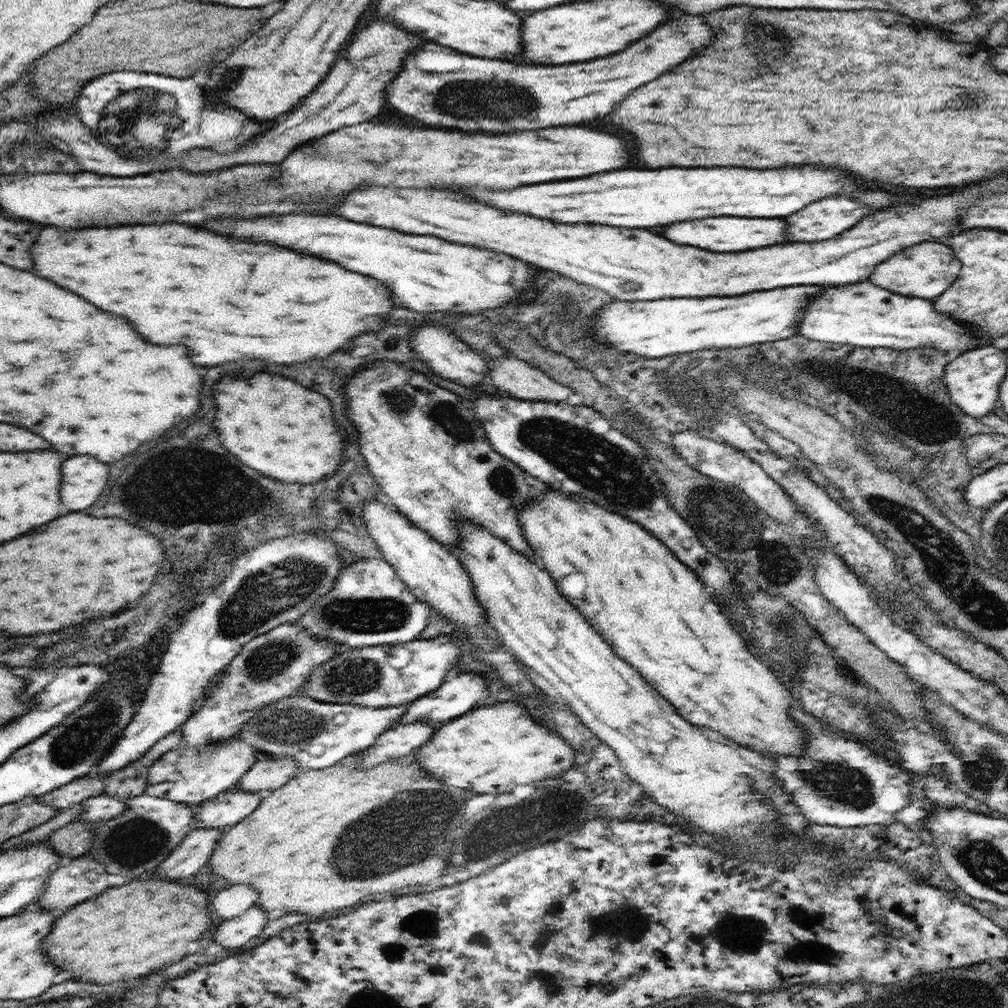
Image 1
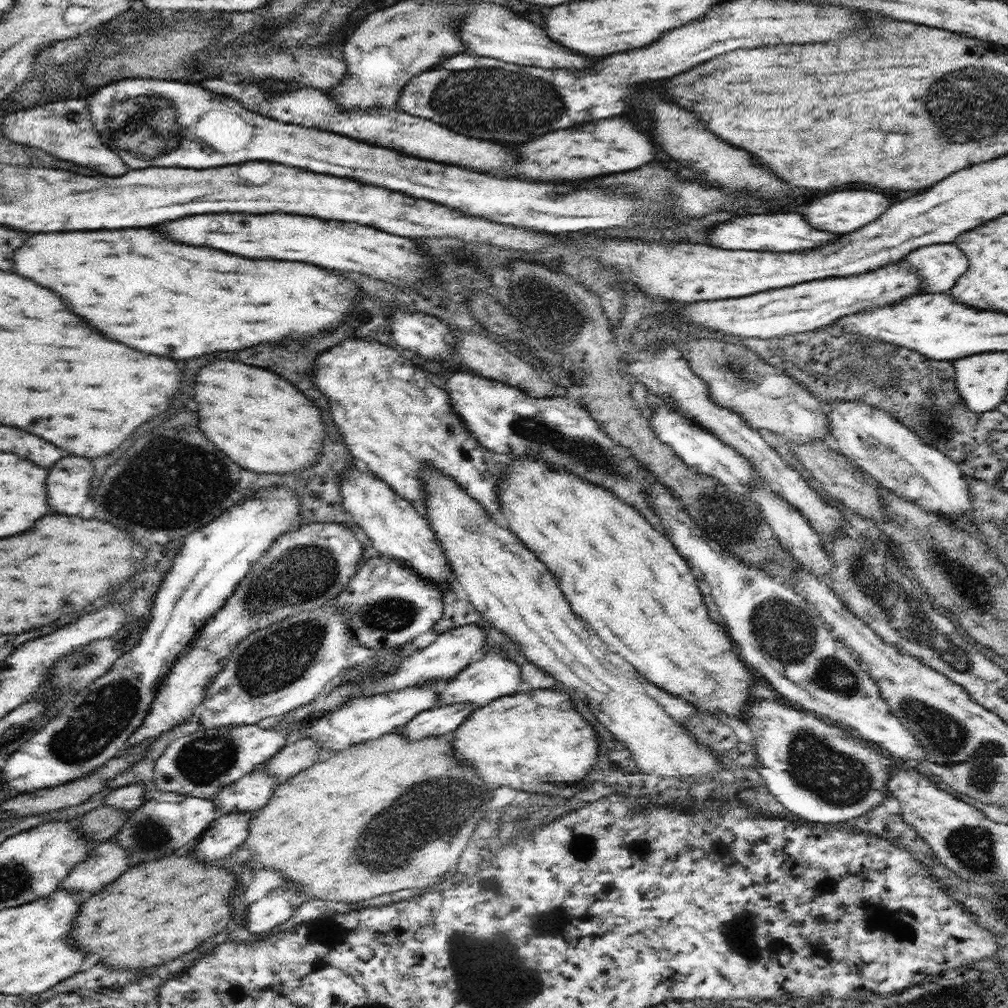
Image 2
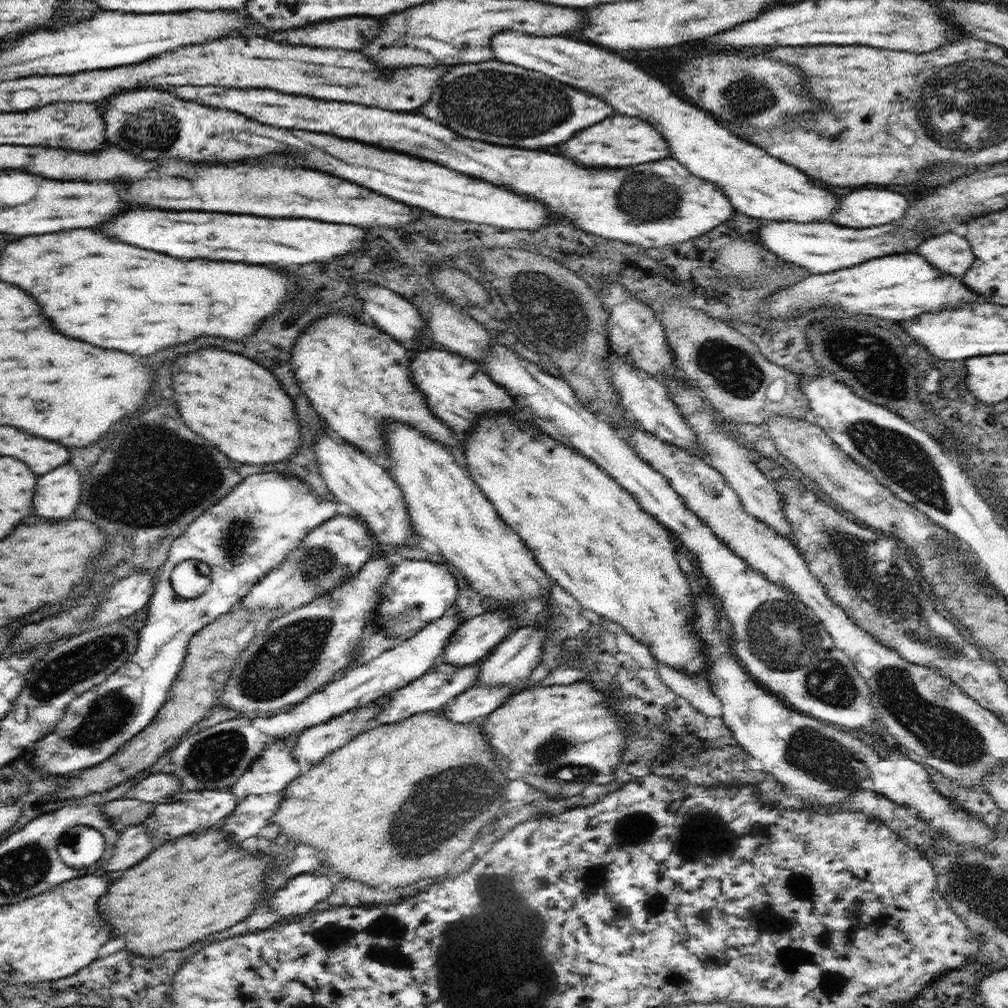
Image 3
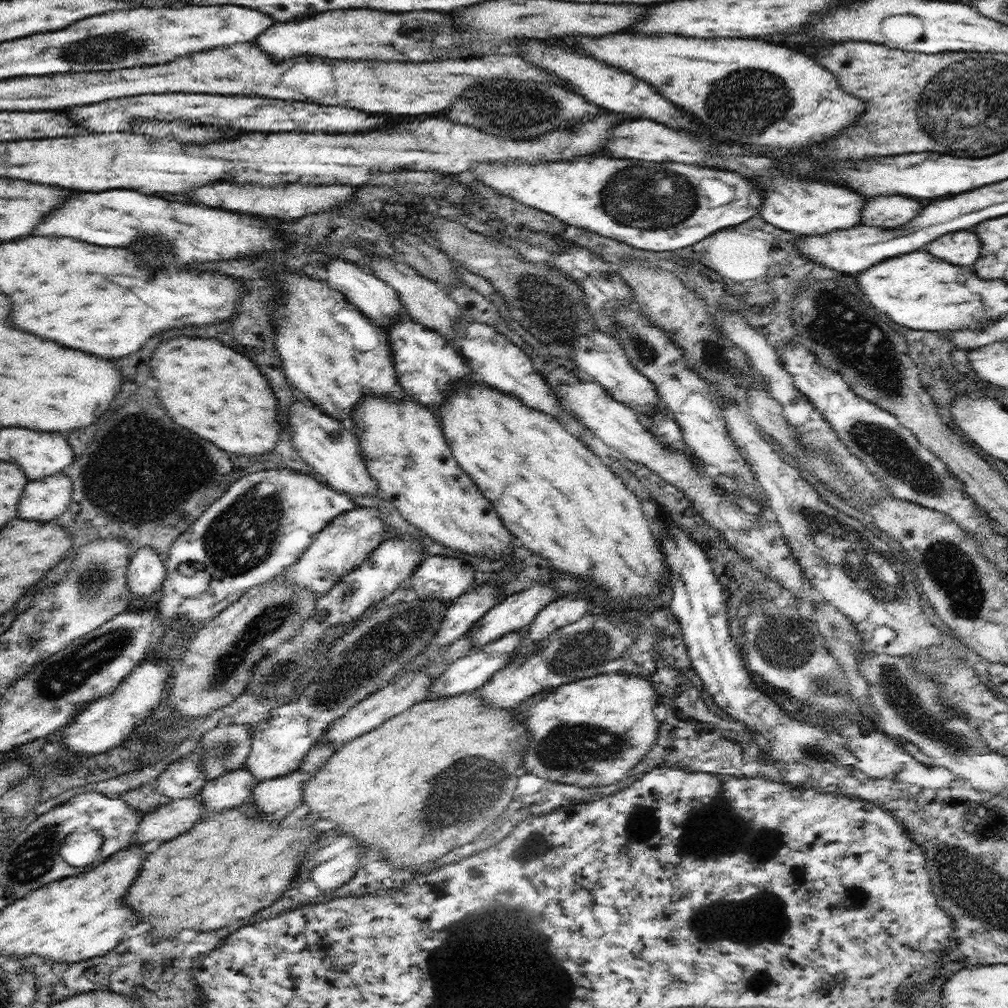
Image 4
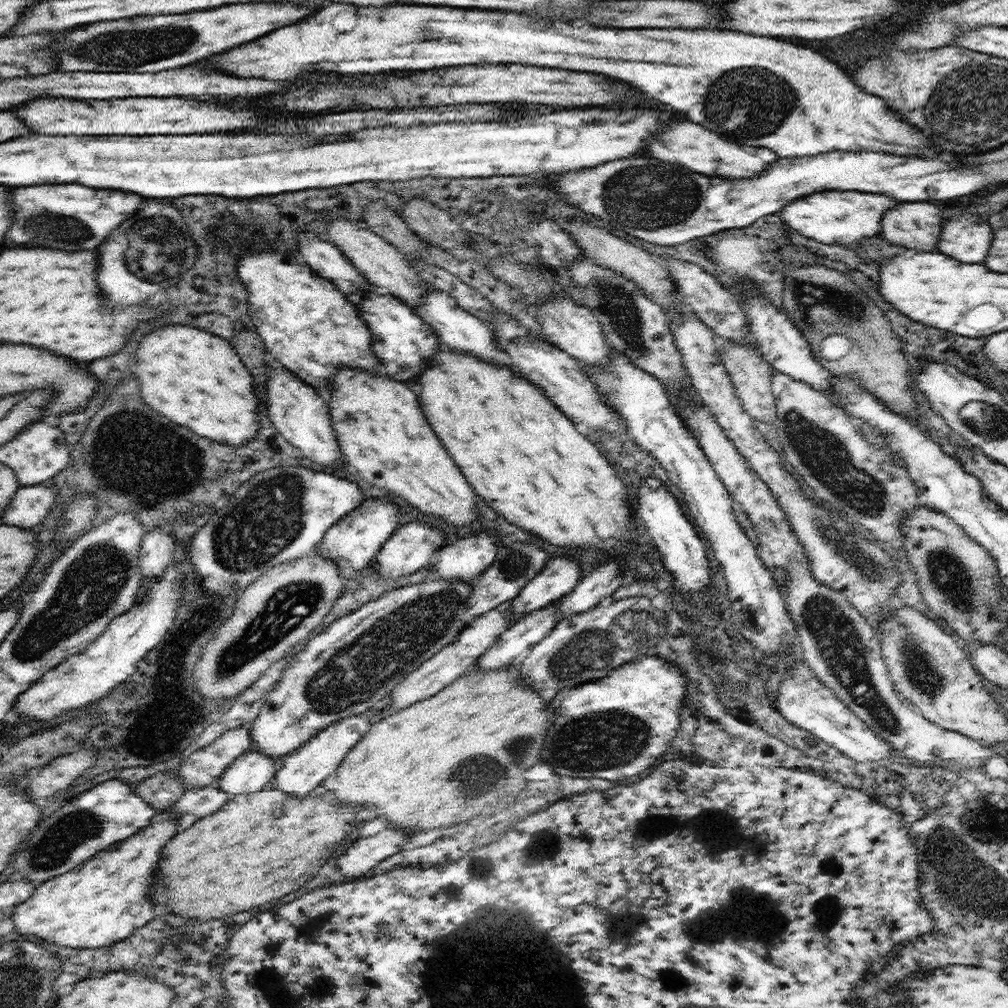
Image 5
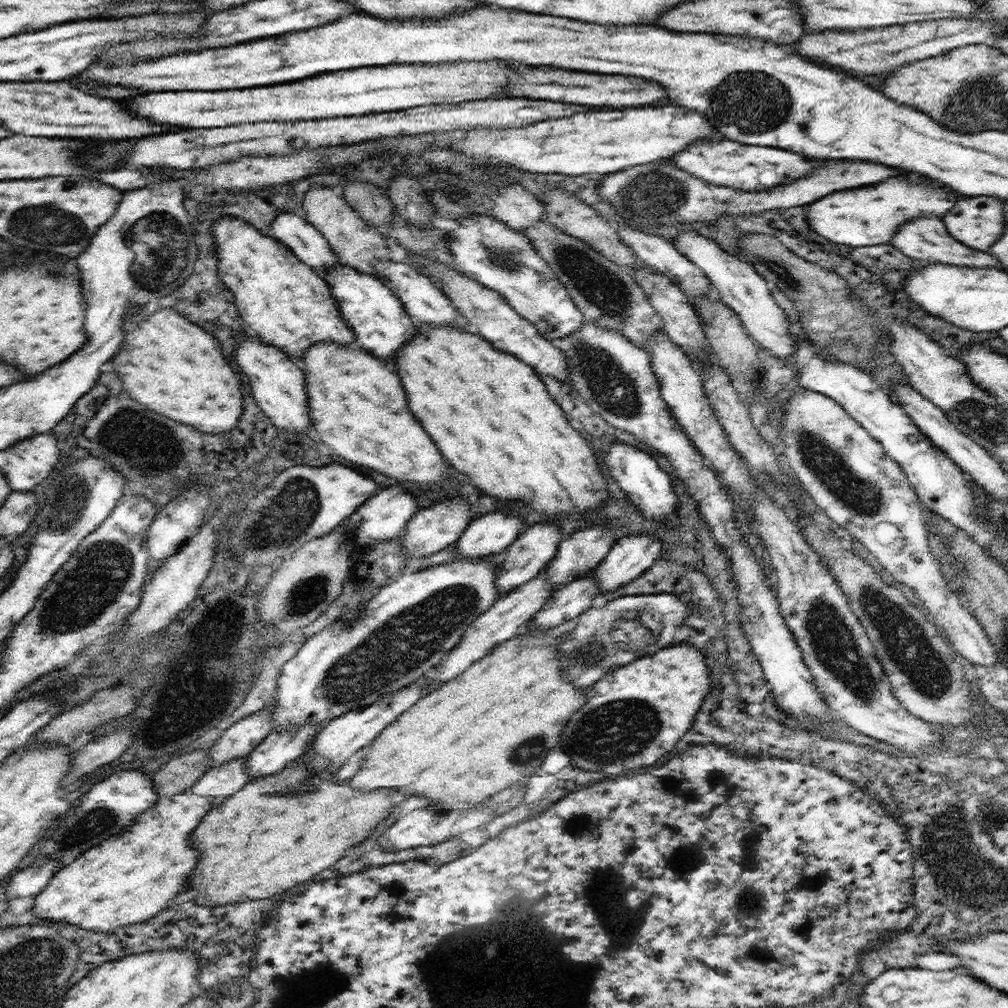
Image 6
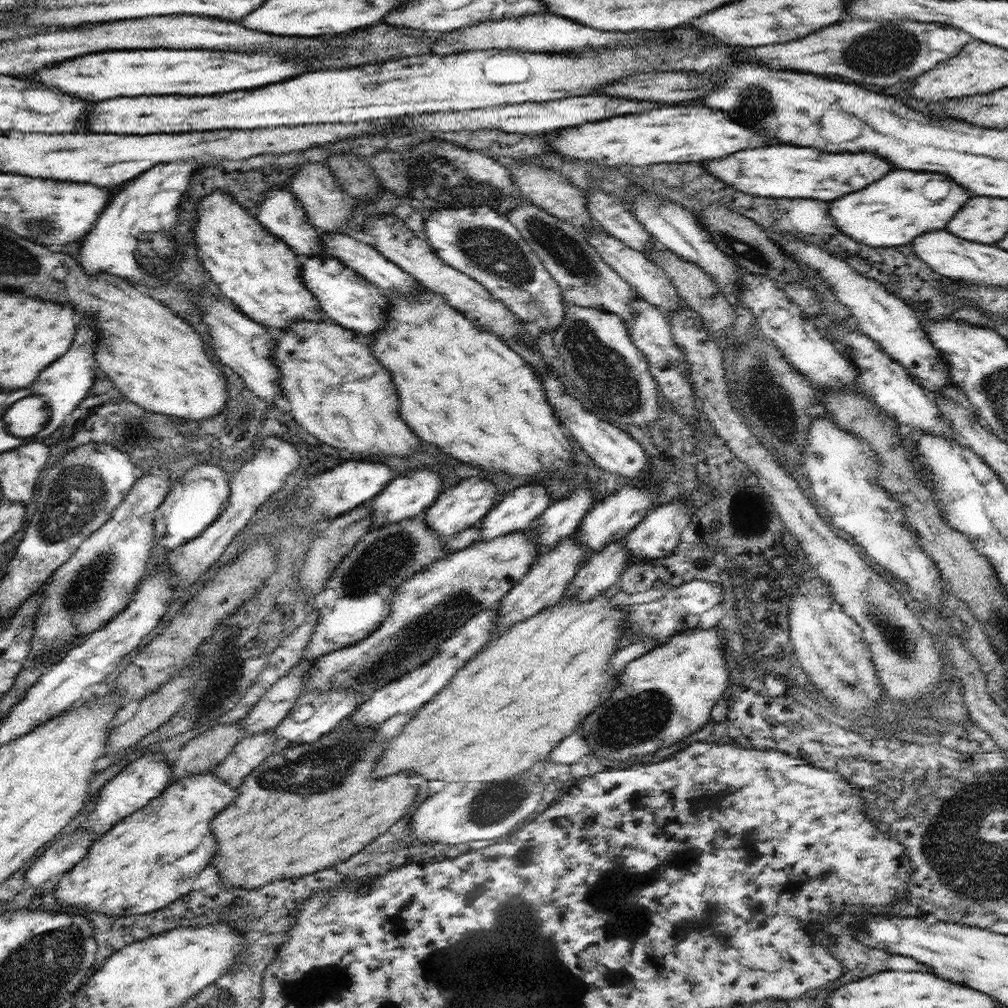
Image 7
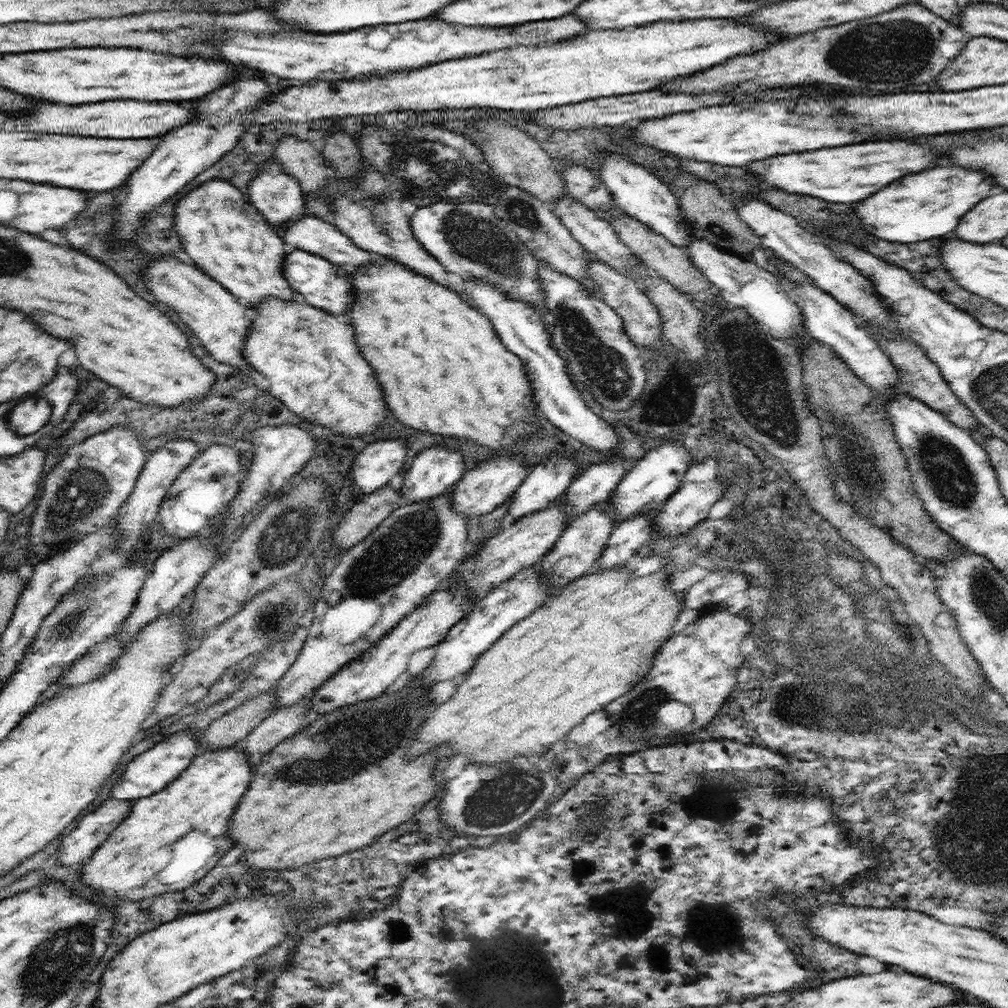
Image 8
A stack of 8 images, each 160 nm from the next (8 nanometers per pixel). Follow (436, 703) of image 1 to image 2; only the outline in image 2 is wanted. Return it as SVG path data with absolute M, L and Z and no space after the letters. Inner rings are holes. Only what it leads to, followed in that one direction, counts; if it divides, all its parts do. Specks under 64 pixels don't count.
M495 646L488 650L483 658L476 662L468 663L468 666L459 672L453 679L449 679L446 686L437 696L436 706L445 704L473 704L473 708L482 708L485 704L504 695L511 695L517 686L523 682L520 666L501 651L501 646Z

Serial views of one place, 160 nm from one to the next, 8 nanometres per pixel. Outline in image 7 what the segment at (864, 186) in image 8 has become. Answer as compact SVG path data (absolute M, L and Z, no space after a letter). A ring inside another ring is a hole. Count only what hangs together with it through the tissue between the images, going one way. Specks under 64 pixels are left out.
M772 144L766 148L748 148L734 152L722 160L702 160L710 175L727 182L736 190L754 196L774 198L818 198L836 200L850 192L862 190L866 184L880 180L892 166L874 154L830 154L816 148L798 148L788 144Z

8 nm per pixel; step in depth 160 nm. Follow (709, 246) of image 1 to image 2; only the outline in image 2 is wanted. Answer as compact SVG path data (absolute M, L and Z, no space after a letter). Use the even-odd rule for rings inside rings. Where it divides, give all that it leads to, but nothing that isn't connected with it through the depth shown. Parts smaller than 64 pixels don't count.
M754 214L732 218L726 224L716 224L710 232L710 244L724 250L770 250L770 252L800 252L818 248L822 244L834 242L838 236L830 236L828 232L818 232L808 226L802 214Z

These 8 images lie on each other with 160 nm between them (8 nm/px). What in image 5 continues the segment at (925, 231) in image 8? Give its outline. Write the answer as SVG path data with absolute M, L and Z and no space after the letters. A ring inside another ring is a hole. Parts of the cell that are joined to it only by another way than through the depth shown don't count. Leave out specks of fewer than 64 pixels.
M826 190L826 192L814 192L810 196L802 196L802 198L794 200L792 204L783 206L778 213L784 224L794 230L800 230L800 234L806 238L814 238L822 244L848 246L862 238L880 234L878 224L882 220L882 214L896 204L898 202L888 196L874 196L874 194L866 194L866 192Z

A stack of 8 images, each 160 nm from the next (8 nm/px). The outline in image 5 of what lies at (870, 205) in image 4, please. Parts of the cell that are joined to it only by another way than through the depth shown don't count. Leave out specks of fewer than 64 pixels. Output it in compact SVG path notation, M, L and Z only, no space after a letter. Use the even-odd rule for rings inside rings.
M928 202L898 204L882 216L882 236L904 248L936 250L940 228L942 212Z

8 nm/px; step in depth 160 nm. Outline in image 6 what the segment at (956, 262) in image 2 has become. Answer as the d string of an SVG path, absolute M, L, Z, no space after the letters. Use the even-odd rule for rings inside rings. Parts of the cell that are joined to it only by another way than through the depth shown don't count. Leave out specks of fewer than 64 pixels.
M990 196L964 198L946 212L944 222L958 242L988 252L1004 232L1002 200Z

